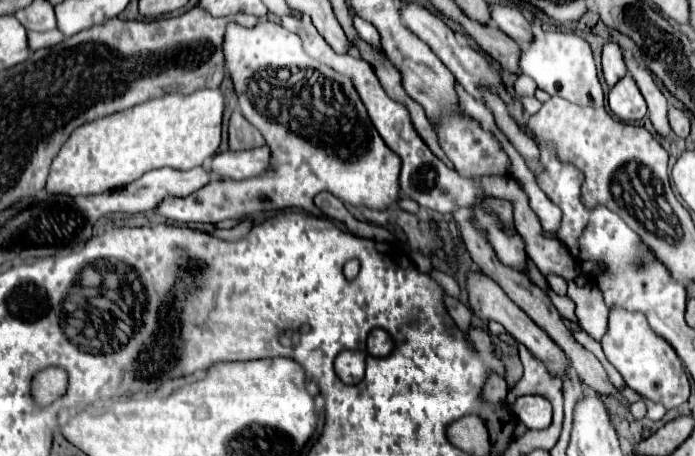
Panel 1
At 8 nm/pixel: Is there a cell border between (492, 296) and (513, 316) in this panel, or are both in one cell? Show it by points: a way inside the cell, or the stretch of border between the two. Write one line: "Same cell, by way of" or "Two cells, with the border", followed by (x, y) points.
Same cell, by way of (511, 311)

